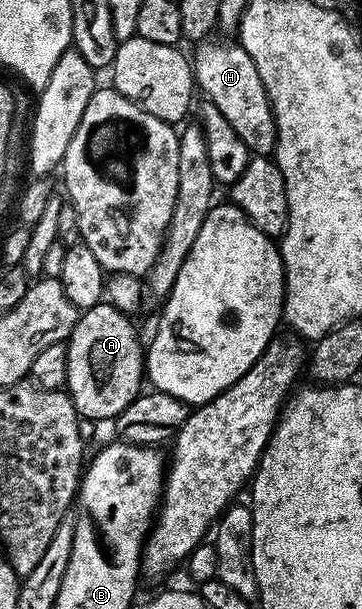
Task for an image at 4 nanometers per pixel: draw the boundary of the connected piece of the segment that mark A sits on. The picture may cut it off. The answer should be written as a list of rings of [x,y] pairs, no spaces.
[[[105,300],[78,315],[78,323],[66,342],[68,380],[65,389],[83,419],[113,420],[143,389],[144,342],[138,339],[138,330],[130,322],[133,322],[131,315],[122,314]]]

